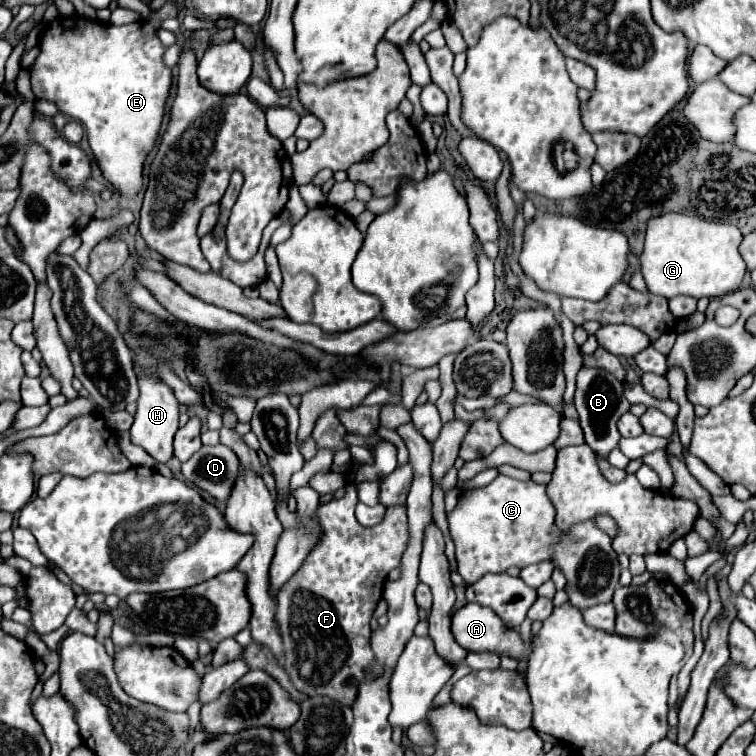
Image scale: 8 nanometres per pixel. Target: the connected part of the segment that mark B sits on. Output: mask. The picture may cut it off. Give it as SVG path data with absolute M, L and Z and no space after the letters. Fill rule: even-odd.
M581 367L581 371L577 373L575 409L579 413L579 425L585 433L585 443L593 451L607 455L611 449L617 447L617 443L621 439L621 435L617 431L617 421L621 419L623 413L627 413L631 409L631 403L623 397L623 383L621 381L613 379L613 375L609 375L609 371Z

